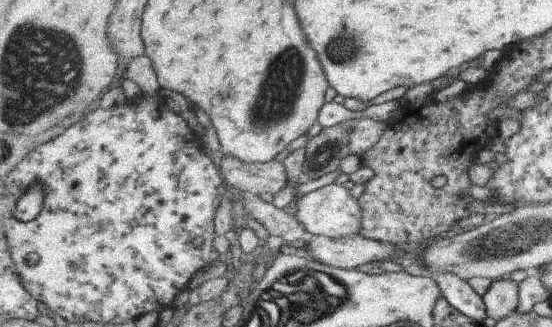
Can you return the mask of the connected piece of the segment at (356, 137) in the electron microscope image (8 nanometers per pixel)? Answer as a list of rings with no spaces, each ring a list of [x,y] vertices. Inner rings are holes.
[[[356,118],[350,125],[350,150],[362,157],[382,137],[388,124],[371,118]]]

